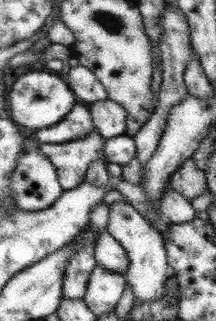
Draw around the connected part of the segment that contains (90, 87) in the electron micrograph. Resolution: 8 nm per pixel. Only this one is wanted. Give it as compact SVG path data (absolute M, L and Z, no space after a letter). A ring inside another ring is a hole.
M84 66L71 67L64 77L71 92L83 102L95 102L107 99L106 92L96 76Z

